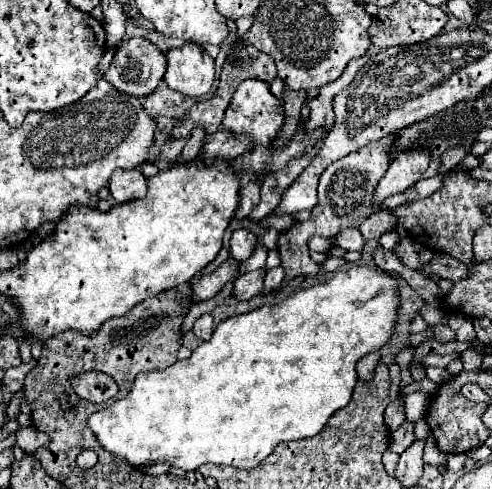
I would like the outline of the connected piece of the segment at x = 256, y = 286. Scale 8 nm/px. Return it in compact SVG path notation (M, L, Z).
M265 267L263 269L257 269L257 271L251 271L251 273L245 273L241 275L237 281L235 281L235 289L233 289L233 295L235 299L239 301L249 301L253 297L257 297L261 291L263 291L263 275L265 275Z

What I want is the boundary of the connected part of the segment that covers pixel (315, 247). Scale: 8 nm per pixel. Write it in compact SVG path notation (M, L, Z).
M313 236L309 240L310 251L326 253L330 249L330 246L330 240L320 236Z

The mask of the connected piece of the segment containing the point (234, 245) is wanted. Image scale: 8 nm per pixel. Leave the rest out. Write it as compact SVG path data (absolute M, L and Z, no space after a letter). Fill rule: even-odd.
M237 229L231 235L231 257L235 261L247 261L255 251L257 237L247 229Z

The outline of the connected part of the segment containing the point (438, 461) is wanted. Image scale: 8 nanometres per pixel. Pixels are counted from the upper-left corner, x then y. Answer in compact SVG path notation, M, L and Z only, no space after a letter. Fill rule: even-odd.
M427 437L427 445L425 445L425 463L431 467L441 467L447 465L447 455L441 453L437 449L437 445L433 445L433 437Z

